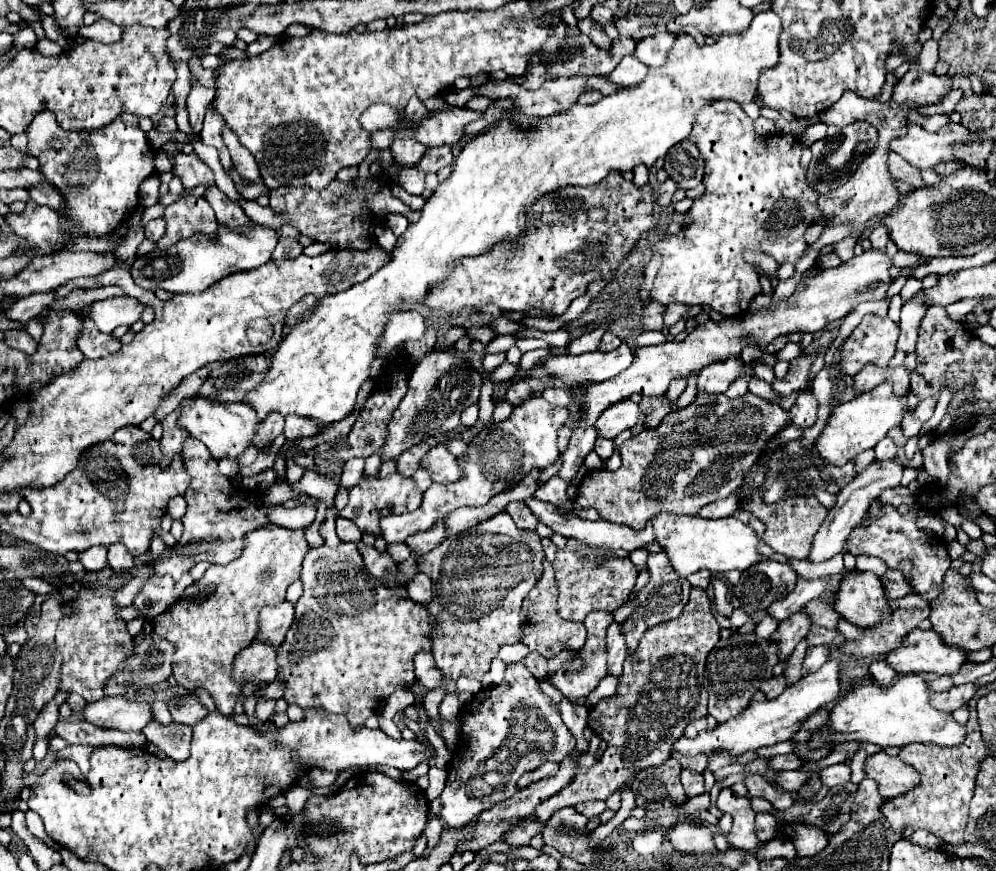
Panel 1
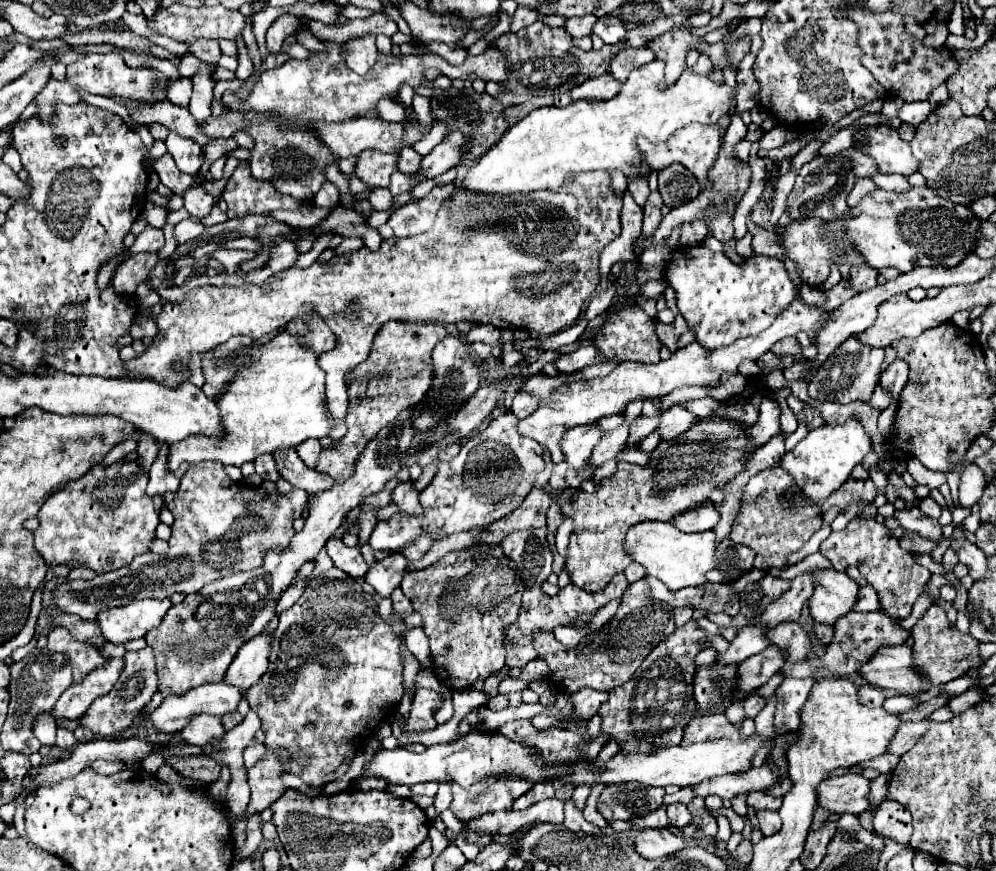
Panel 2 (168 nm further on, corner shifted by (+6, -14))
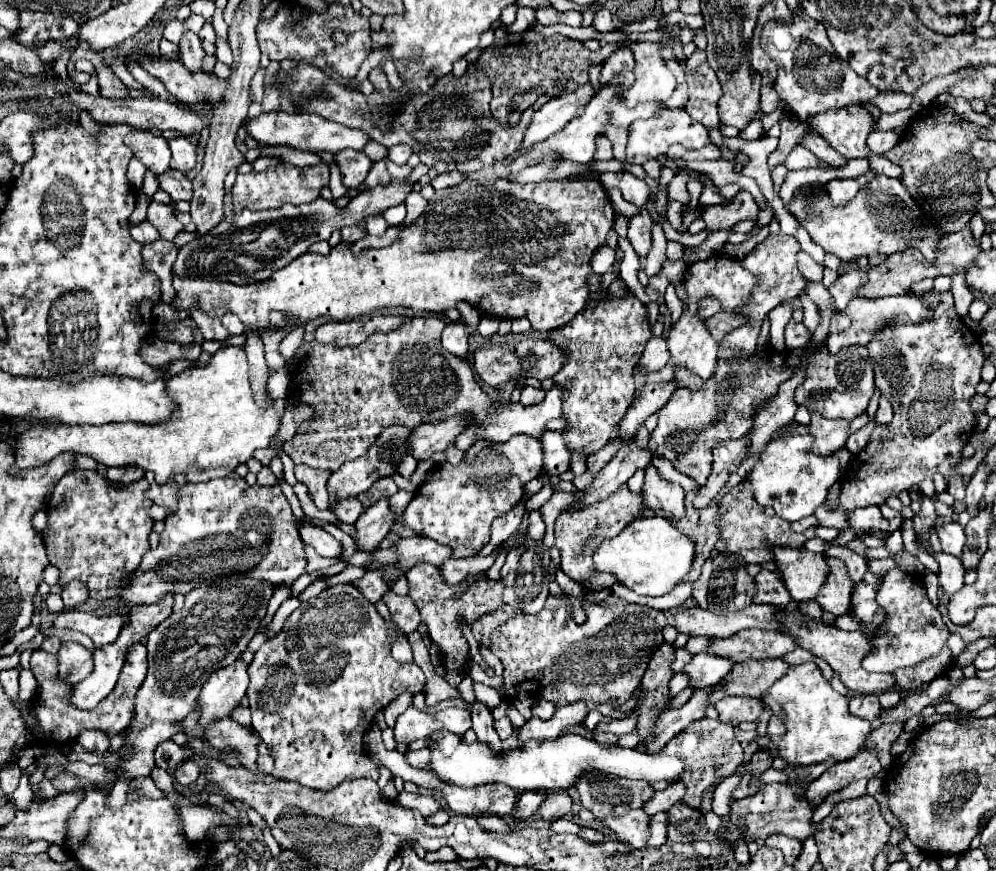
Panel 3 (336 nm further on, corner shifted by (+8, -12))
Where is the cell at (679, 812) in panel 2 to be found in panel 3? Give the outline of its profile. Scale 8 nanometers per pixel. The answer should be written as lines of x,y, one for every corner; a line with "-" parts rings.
665,811
651,817
651,847
657,847
667,841
667,829
669,829
669,817

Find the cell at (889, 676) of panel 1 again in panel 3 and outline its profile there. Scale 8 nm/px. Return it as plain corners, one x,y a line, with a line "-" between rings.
853,695
849,699
849,709
851,713
859,715
859,717
867,717
869,721
873,721
881,709
879,705
879,695

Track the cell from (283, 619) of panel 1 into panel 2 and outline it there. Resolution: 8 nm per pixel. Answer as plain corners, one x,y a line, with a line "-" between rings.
257,635
247,641
229,665
229,671
225,671
223,683
233,683
233,687
241,687
241,691
255,685
257,679
261,679
261,675
267,671
267,657
271,651
269,641
271,635

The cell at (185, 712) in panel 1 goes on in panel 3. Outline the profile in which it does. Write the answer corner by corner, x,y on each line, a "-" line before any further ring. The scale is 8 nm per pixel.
231,717
215,719
203,727
205,731
205,741
209,747
223,751
223,749
239,749
243,753
243,767
251,769
251,773
259,775
257,769
257,743
259,737
251,735
247,727
239,725

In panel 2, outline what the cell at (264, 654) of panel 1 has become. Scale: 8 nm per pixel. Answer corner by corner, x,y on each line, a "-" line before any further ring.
207,683
181,697
167,697
161,707
153,711
149,723
165,733
179,733
195,715
225,715
235,711
241,697
241,691
231,685

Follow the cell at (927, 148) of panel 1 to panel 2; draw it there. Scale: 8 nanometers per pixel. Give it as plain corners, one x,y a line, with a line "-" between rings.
853,125
853,143
867,147
867,155
877,163
879,173
911,175
919,169
909,143
901,141
897,131
887,125

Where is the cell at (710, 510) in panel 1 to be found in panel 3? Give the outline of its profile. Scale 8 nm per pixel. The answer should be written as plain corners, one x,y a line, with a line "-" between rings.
649,463
645,469
645,485
643,485
643,495
647,497
647,507
649,509
659,509
671,515
673,521
679,521
685,517
685,491
659,477
657,469

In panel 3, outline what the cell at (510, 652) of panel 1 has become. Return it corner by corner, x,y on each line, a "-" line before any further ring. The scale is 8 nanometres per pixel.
475,701
471,707
471,719
473,719
473,731
477,733
477,739
479,741
491,741
491,745
495,745
495,749
499,749
499,745
503,741
499,739
499,735
493,729
495,719
491,715
491,709
485,703

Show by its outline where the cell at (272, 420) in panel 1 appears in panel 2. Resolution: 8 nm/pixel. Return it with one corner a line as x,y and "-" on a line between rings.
261,455
255,459
255,471
265,479
265,481
277,481
279,479
279,471
275,467
275,459
273,455

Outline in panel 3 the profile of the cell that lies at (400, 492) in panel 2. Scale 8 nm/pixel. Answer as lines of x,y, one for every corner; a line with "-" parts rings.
383,497
375,505
371,505
355,523
357,535
353,537
355,543
363,551
373,551
379,547
379,543
387,537
393,525
393,511
389,507
389,499

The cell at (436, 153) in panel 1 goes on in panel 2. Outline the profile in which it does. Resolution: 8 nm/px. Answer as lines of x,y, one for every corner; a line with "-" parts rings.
405,147
399,151
399,159
397,159
397,169
401,173
413,173
419,169
419,163
421,163
421,155
417,155
411,147

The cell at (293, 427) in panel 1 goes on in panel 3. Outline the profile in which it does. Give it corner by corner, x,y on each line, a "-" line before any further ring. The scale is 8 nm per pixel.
295,465
295,477
303,485
307,485
307,489
309,489
315,505
319,509
325,509
327,507
327,489
325,489
325,483
327,483
329,471
311,469
307,465

